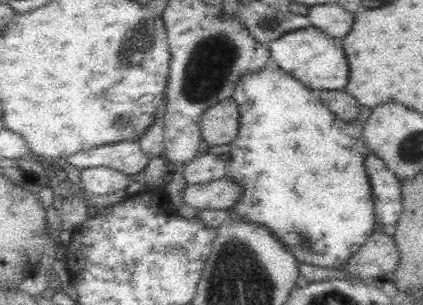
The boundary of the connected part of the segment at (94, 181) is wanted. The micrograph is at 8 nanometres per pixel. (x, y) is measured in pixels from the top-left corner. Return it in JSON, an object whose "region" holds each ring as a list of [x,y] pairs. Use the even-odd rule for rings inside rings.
{"region":[[[105,166],[87,168],[80,171],[79,187],[97,197],[111,195],[125,189],[129,183],[127,174]]]}

